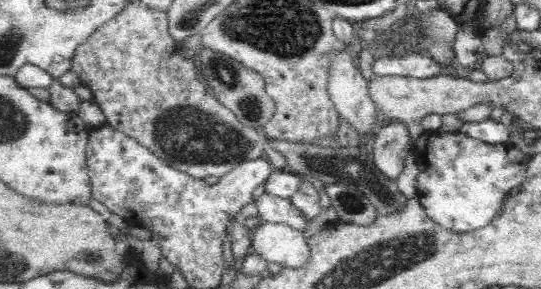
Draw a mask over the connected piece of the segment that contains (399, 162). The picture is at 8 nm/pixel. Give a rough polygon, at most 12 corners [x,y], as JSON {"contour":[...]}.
{"contour":[[393,121],[370,142],[375,165],[391,180],[403,171],[410,139]]}

